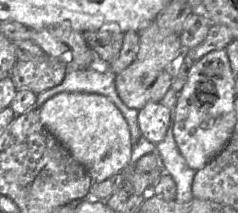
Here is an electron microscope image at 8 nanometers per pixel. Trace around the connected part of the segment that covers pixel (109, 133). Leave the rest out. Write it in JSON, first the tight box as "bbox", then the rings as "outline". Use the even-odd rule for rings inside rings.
{"bbox":[39,92,133,182],"outline":[[[63,92],[48,99],[39,112],[45,128],[86,168],[94,182],[102,182],[128,168],[133,148],[129,126],[106,96]]]}

